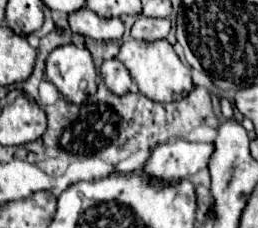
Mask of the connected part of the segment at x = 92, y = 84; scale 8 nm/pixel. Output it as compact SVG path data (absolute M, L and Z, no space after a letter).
M73 43L57 47L47 57L47 79L69 103L83 103L97 91L97 71L91 53Z

